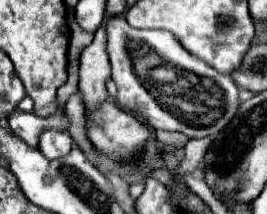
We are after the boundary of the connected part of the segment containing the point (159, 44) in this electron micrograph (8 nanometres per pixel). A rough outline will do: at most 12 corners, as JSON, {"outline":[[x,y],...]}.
{"outline":[[106,18],[118,106],[206,138],[238,86],[164,30]]}

